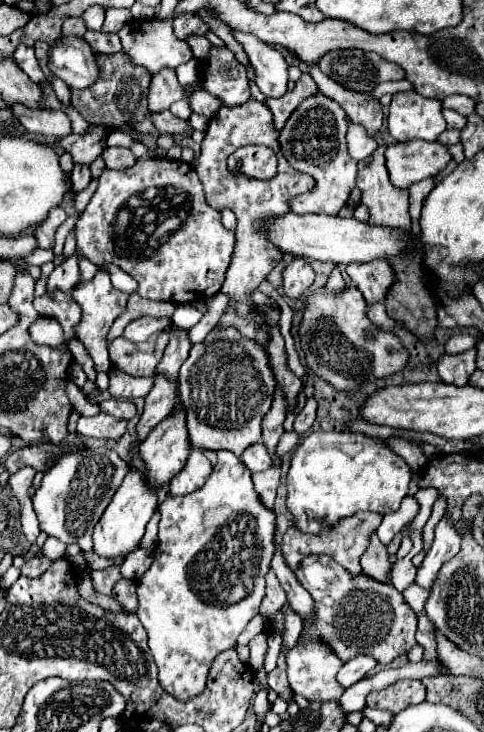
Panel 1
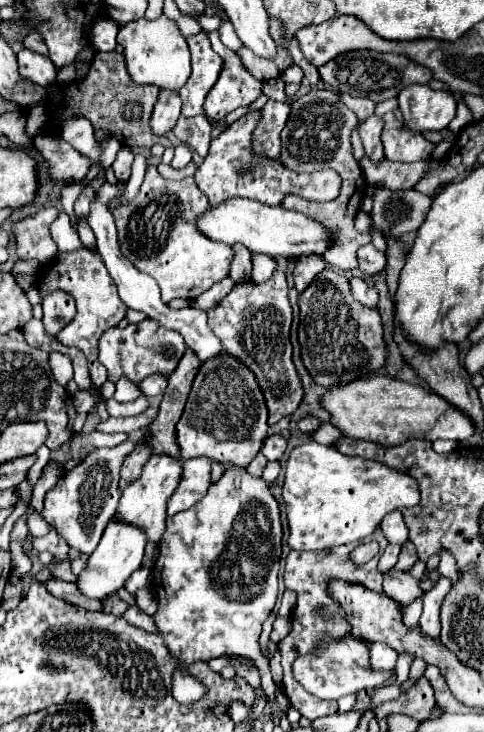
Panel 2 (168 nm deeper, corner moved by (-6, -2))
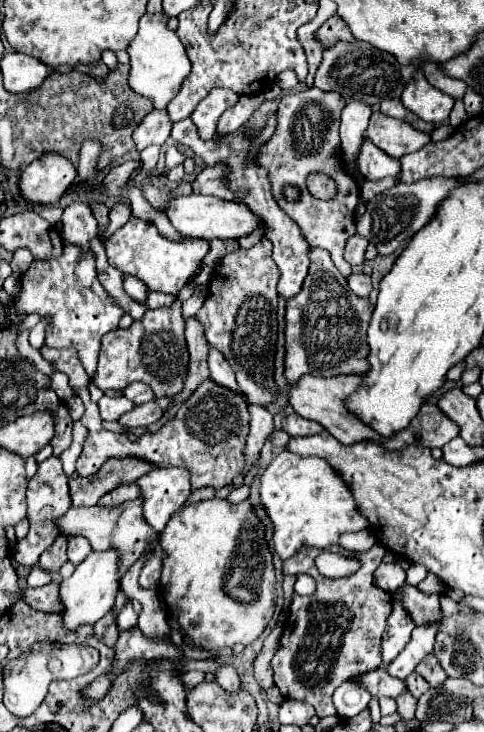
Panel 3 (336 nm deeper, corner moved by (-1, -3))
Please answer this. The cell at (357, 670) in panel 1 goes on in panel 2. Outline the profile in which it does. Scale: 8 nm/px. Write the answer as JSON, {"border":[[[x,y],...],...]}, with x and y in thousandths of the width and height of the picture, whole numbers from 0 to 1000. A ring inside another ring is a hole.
{"border":[[[773,878],[764,881],[764,908],[769,914],[785,914],[785,917],[810,917],[818,908],[822,892],[814,887],[806,887],[793,878]]]}

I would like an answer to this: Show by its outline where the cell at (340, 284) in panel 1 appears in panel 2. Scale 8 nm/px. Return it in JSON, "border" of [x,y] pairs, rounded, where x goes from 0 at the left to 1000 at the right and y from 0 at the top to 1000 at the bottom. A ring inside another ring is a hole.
{"border":[[[653,122],[603,141],[599,163],[583,179],[583,209],[579,220],[603,231],[603,234],[661,234],[661,231],[690,231],[707,242],[707,264],[690,275],[678,277],[649,277],[632,275],[612,266],[591,266],[583,275],[583,283],[607,286],[620,291],[632,291],[636,296],[649,296],[665,307],[694,313],[694,332],[669,346],[669,354],[688,365],[707,370],[727,370],[740,365],[736,352],[740,340],[764,332],[764,321],[758,317],[740,317],[731,313],[731,296],[744,288],[748,269],[756,264],[756,250],[748,242],[748,231],[740,220],[731,217],[727,206],[727,179],[740,171],[740,160],[698,135],[698,130],[682,122]]]}

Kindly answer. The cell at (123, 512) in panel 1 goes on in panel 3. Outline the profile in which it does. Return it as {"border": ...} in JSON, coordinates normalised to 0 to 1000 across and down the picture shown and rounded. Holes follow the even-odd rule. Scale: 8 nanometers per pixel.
{"border":[[[238,751],[188,754],[180,765],[163,770],[155,781],[122,798],[122,822],[130,825],[126,844],[130,844],[130,858],[138,863],[155,863],[163,855],[176,855],[176,852],[192,855],[233,831],[233,822],[246,806],[242,765],[246,765],[246,757],[238,757]]]}

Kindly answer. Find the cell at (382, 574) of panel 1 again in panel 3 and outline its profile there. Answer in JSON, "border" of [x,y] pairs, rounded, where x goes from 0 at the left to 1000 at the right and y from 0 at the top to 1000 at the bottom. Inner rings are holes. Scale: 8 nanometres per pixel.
{"border":[[[833,798],[820,809],[862,855],[878,855],[882,850],[911,850],[915,842],[907,828],[907,811],[874,811],[866,803],[845,798]]]}

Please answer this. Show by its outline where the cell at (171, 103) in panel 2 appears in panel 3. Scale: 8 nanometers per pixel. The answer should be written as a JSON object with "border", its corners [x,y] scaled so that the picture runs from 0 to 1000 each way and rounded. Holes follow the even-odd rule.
{"border":[[[316,150],[312,156],[304,156],[304,161],[295,161],[295,167],[279,175],[279,183],[275,183],[275,194],[283,205],[291,208],[312,197],[337,199],[353,183],[353,169],[357,167],[337,150]]]}

